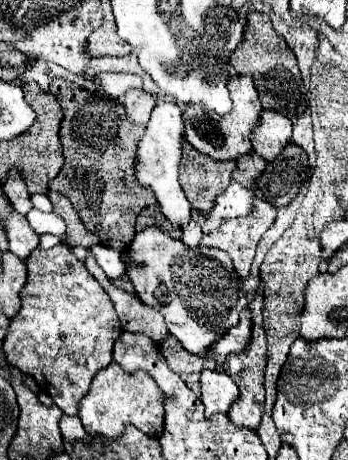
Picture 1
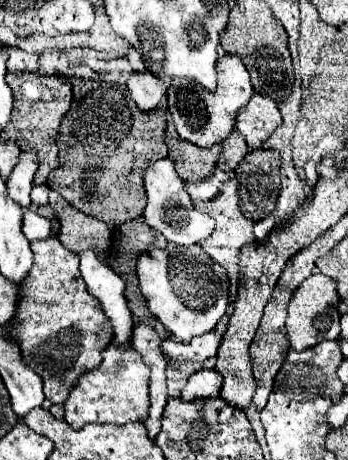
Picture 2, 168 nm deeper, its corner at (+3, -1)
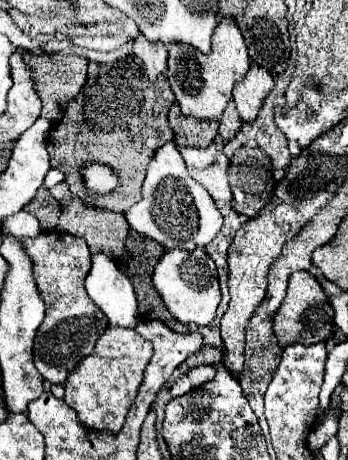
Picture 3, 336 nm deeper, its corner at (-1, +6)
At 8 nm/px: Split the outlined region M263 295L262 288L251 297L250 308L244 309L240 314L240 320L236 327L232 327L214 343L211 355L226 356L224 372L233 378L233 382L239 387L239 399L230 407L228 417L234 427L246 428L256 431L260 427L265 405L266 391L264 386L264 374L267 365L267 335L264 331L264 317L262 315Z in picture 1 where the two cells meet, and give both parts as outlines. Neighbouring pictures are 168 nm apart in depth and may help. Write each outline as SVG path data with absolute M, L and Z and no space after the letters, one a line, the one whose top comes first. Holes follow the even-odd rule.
M262 288L251 297L250 310L252 314L252 339L244 351L239 354L226 355L224 372L233 378L233 382L239 387L239 399L230 407L228 417L234 427L246 428L256 431L260 427L265 405L266 391L264 386L264 374L267 365L267 335L264 331L264 317L262 315L263 295Z
M250 308L244 309L240 314L238 325L229 329L226 335L221 337L217 343L214 343L211 355L226 356L244 351L252 339L253 322L251 317Z

